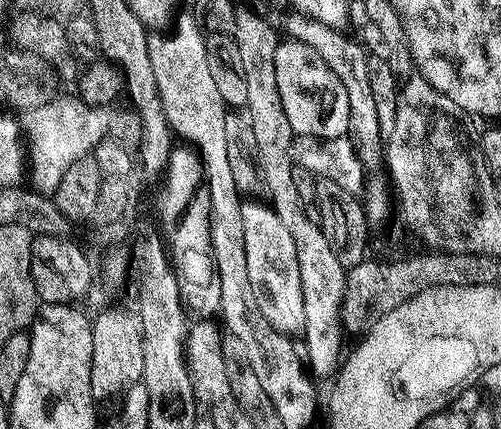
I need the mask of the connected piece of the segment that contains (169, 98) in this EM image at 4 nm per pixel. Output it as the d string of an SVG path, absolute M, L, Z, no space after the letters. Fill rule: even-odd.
M187 21L172 37L155 35L148 40L148 51L151 53L152 69L156 79L159 103L163 108L163 116L168 126L179 134L187 143L191 141L227 141L228 106L224 105L217 86L213 83L213 71L209 67L207 58L207 42L202 28Z

